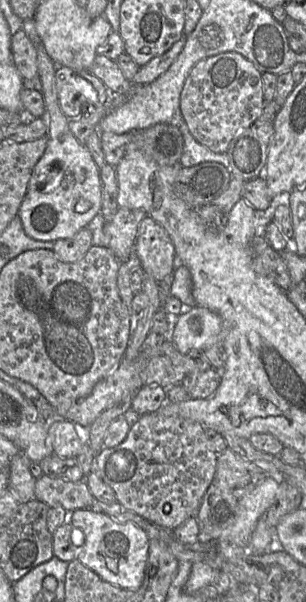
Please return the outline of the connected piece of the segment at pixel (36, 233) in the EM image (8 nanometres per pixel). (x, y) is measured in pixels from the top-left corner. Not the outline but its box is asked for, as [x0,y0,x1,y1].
[18,18,101,241]

